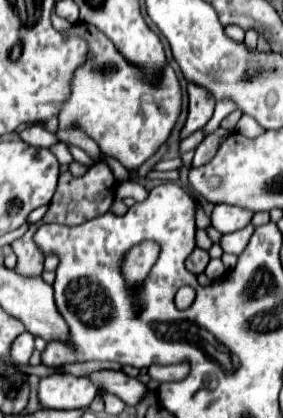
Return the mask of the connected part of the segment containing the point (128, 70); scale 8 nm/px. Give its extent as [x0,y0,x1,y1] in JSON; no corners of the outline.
[60,22,182,170]

